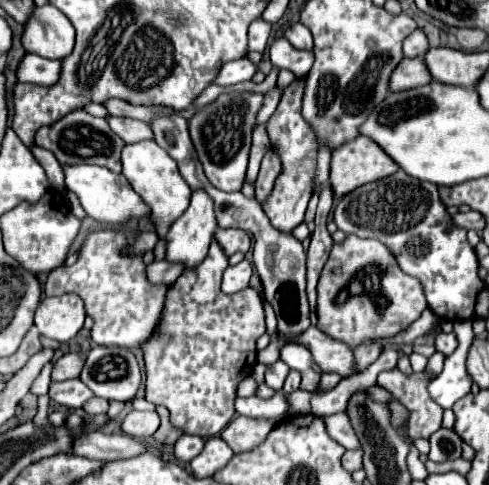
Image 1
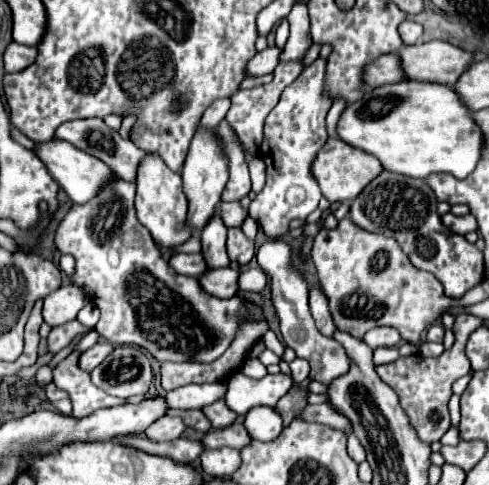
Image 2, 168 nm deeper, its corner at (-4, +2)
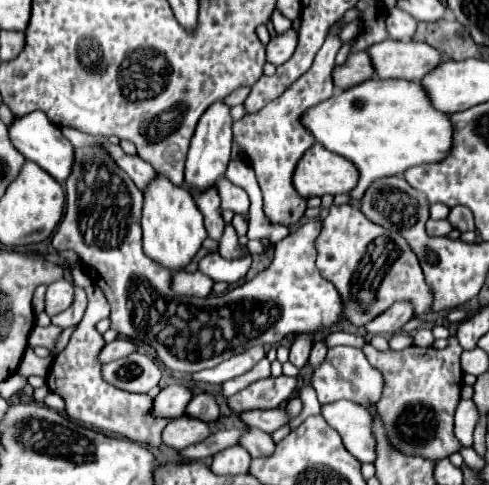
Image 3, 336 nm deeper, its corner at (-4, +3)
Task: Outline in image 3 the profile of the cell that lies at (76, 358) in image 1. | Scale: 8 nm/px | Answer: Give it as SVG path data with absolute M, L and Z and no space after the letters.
M116 338L114 342L104 346L104 350L100 352L100 360L102 362L112 362L112 360L130 356L132 352L136 352L136 344L130 338Z

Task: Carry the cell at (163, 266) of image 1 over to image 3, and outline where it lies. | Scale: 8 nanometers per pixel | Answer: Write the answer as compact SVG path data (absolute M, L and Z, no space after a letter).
M218 252L208 254L200 260L200 272L210 276L214 282L226 282L226 284L236 284L242 280L252 264L252 256L242 256L238 260L226 260Z

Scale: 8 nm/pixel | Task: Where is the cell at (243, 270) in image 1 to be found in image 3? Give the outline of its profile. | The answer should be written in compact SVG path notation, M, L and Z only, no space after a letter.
M178 272L172 274L172 288L182 296L208 296L212 292L214 282L202 272Z

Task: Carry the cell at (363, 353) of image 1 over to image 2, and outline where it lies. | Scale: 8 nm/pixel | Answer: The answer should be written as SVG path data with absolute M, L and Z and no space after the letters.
M376 327L364 335L364 341L366 341L366 345L370 345L370 349L394 347L396 343L400 343L400 335L392 327Z

